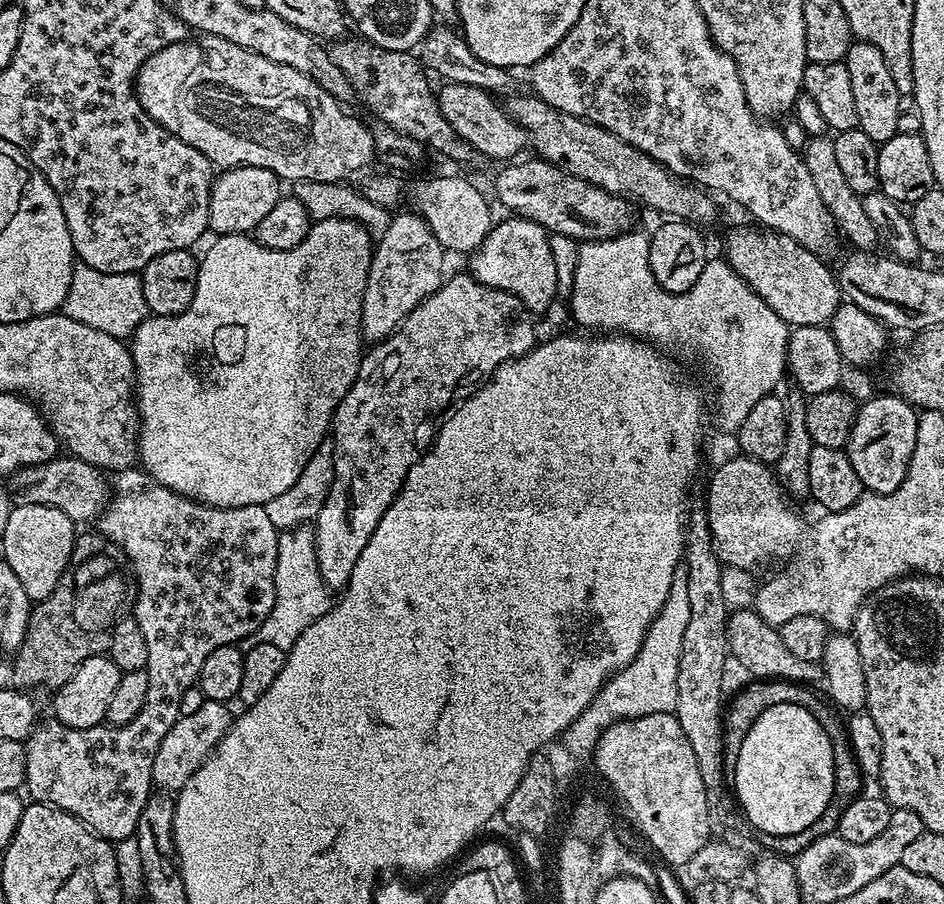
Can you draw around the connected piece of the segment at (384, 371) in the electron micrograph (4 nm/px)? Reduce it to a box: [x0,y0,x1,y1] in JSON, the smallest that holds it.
[314,274,538,590]

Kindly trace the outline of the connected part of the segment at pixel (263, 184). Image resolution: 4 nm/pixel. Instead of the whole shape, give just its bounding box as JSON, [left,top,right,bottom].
[208,166,282,236]

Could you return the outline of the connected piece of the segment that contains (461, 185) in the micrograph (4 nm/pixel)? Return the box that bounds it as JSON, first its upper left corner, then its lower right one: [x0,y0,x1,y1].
[412,176,494,253]

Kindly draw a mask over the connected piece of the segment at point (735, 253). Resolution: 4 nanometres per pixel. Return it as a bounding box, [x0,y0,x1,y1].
[723,226,842,328]

